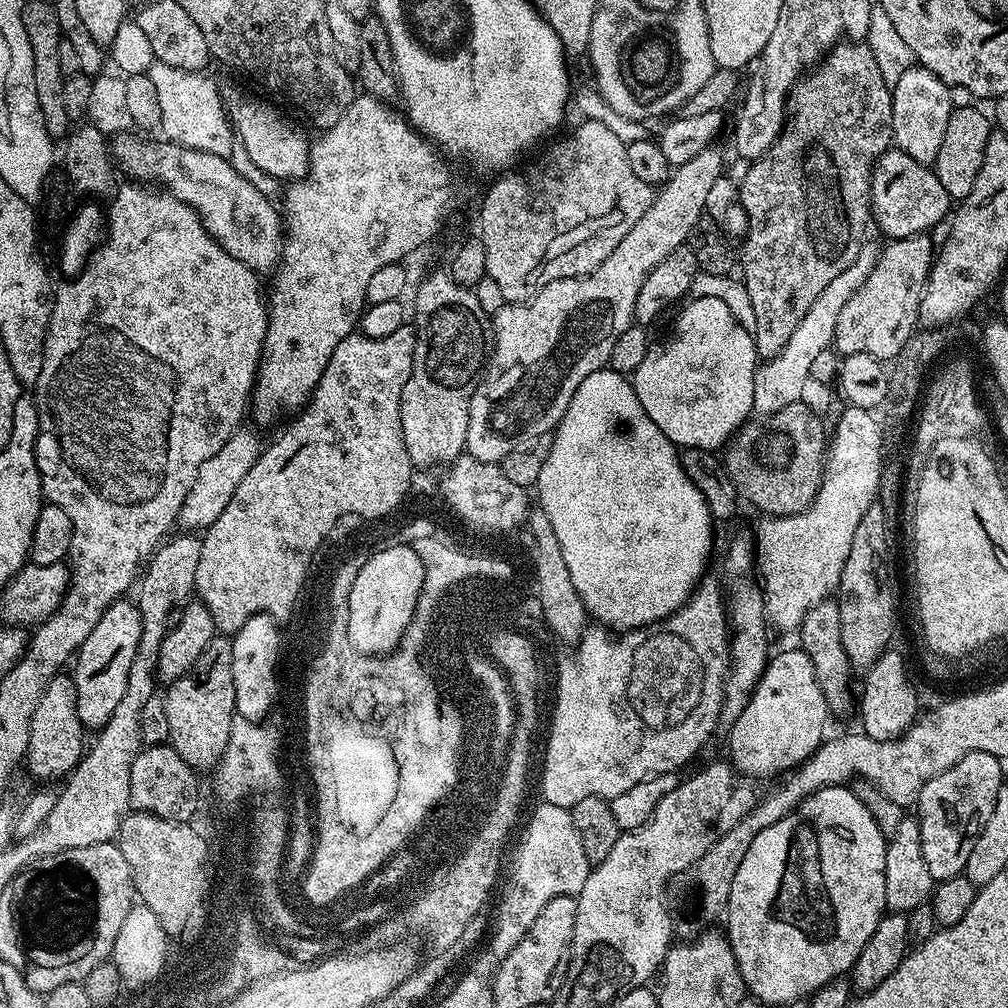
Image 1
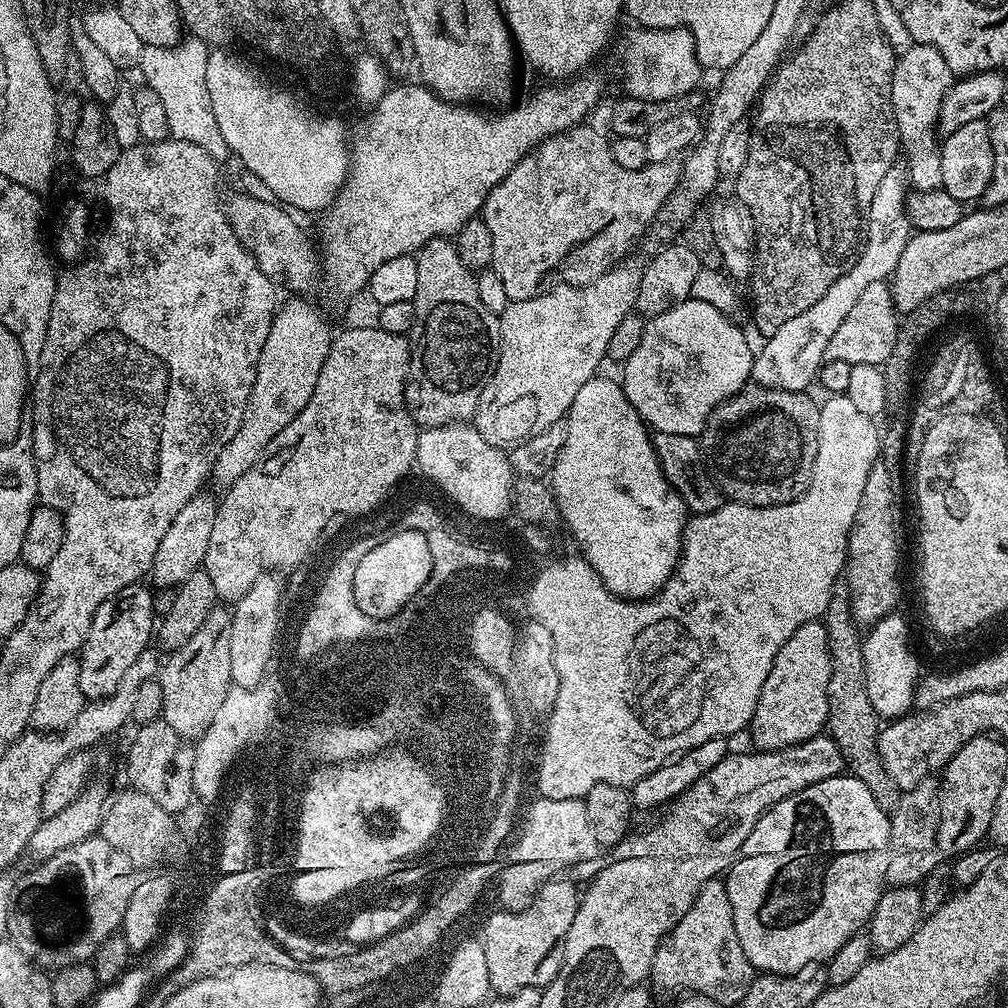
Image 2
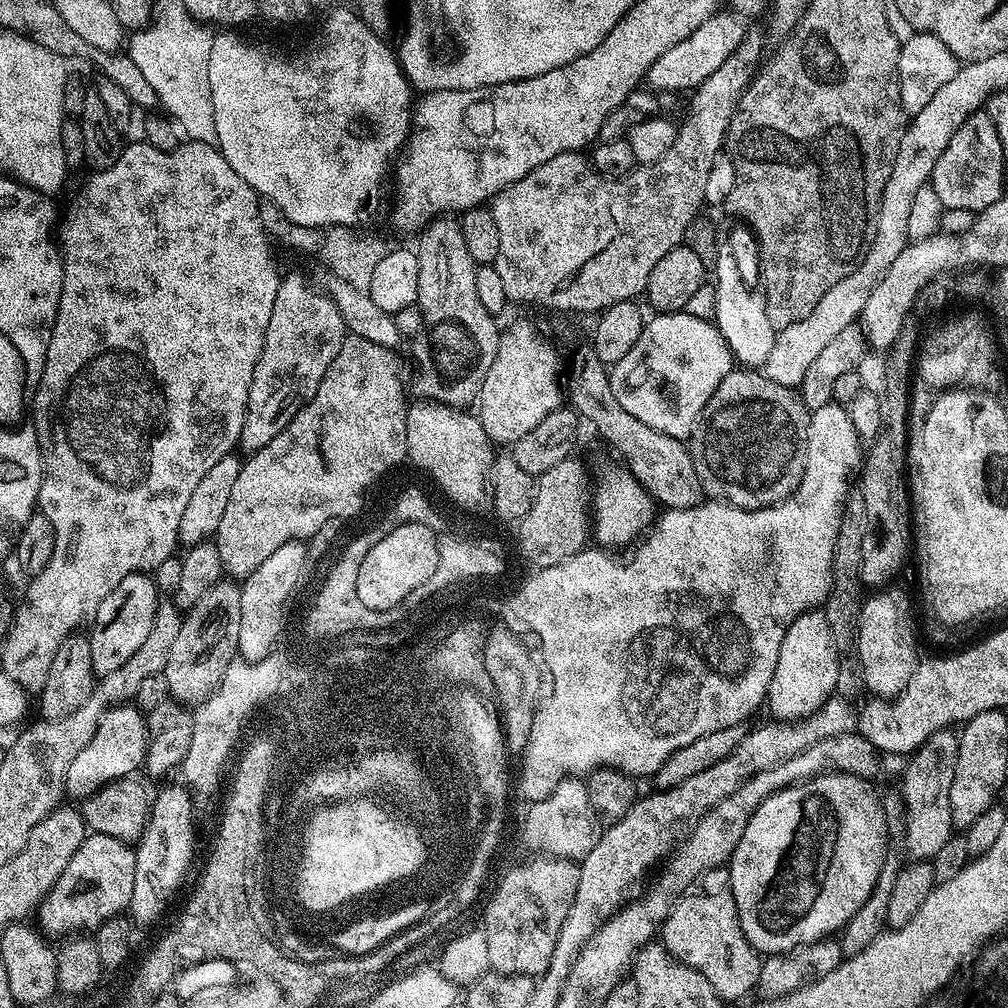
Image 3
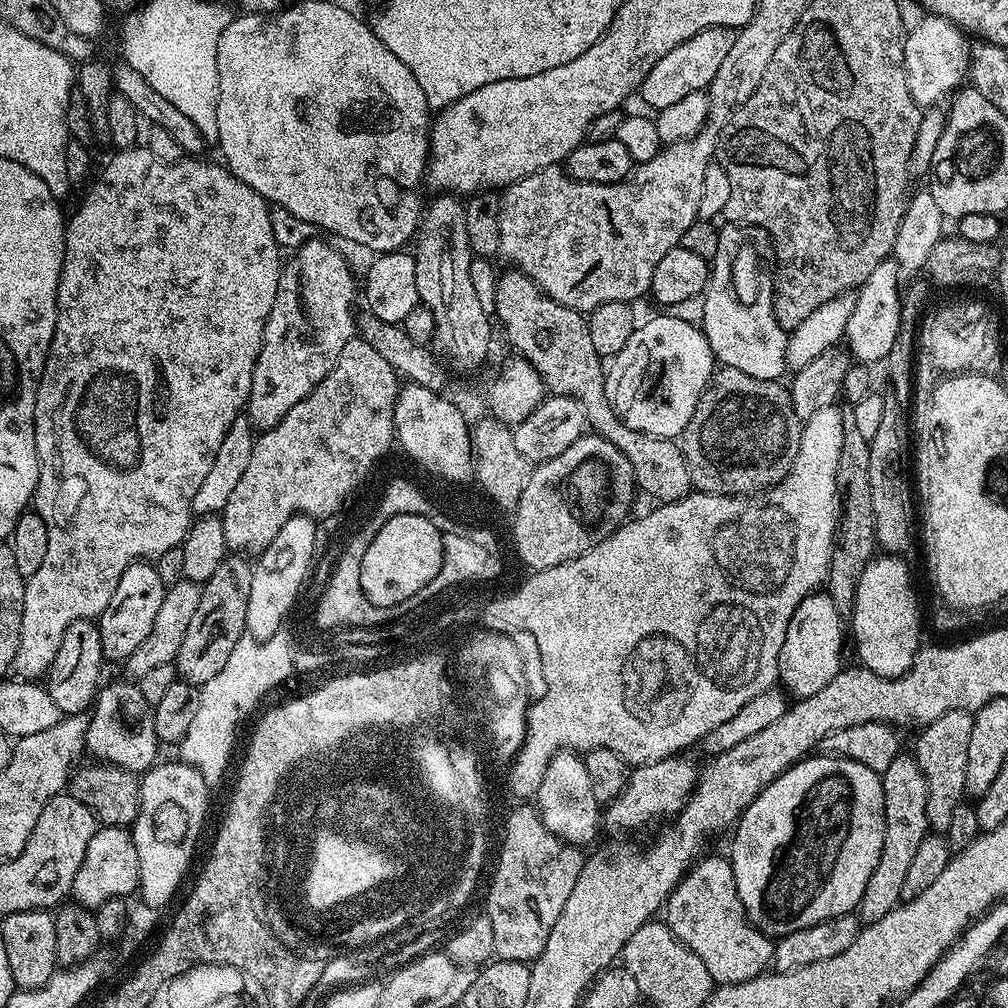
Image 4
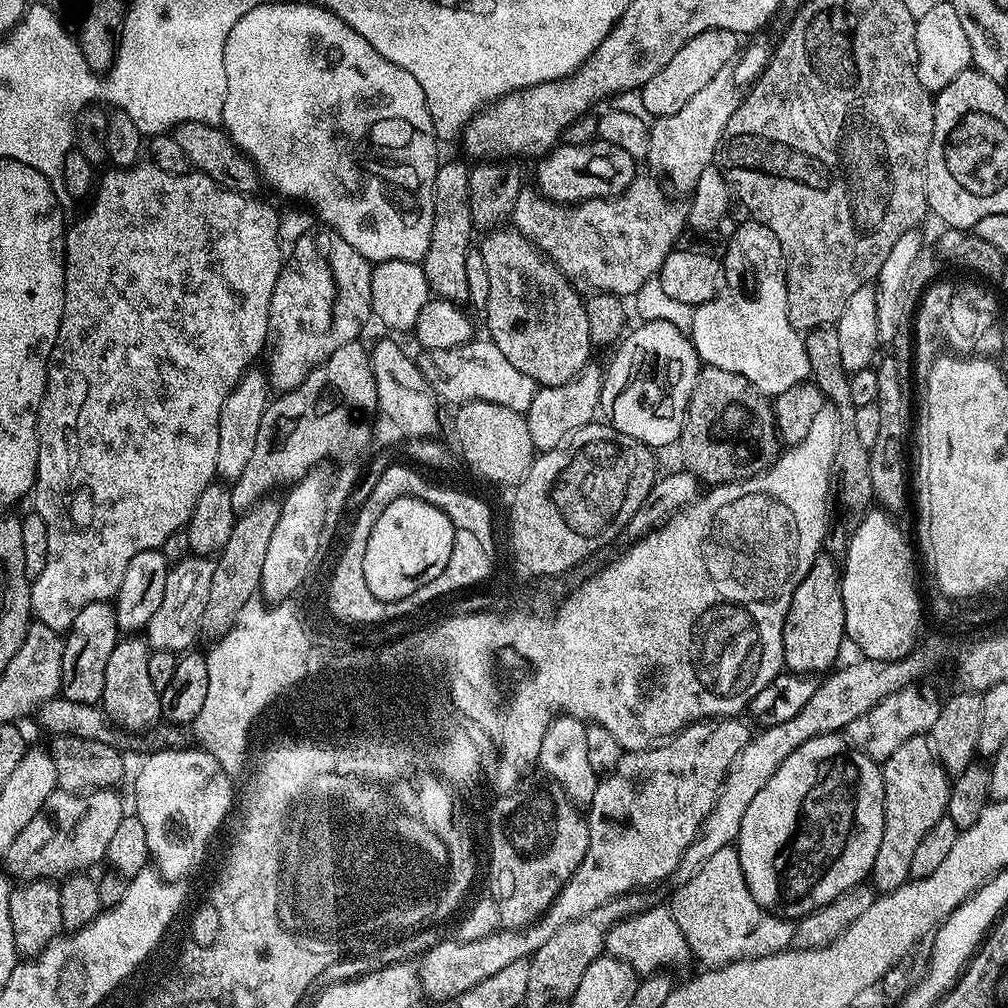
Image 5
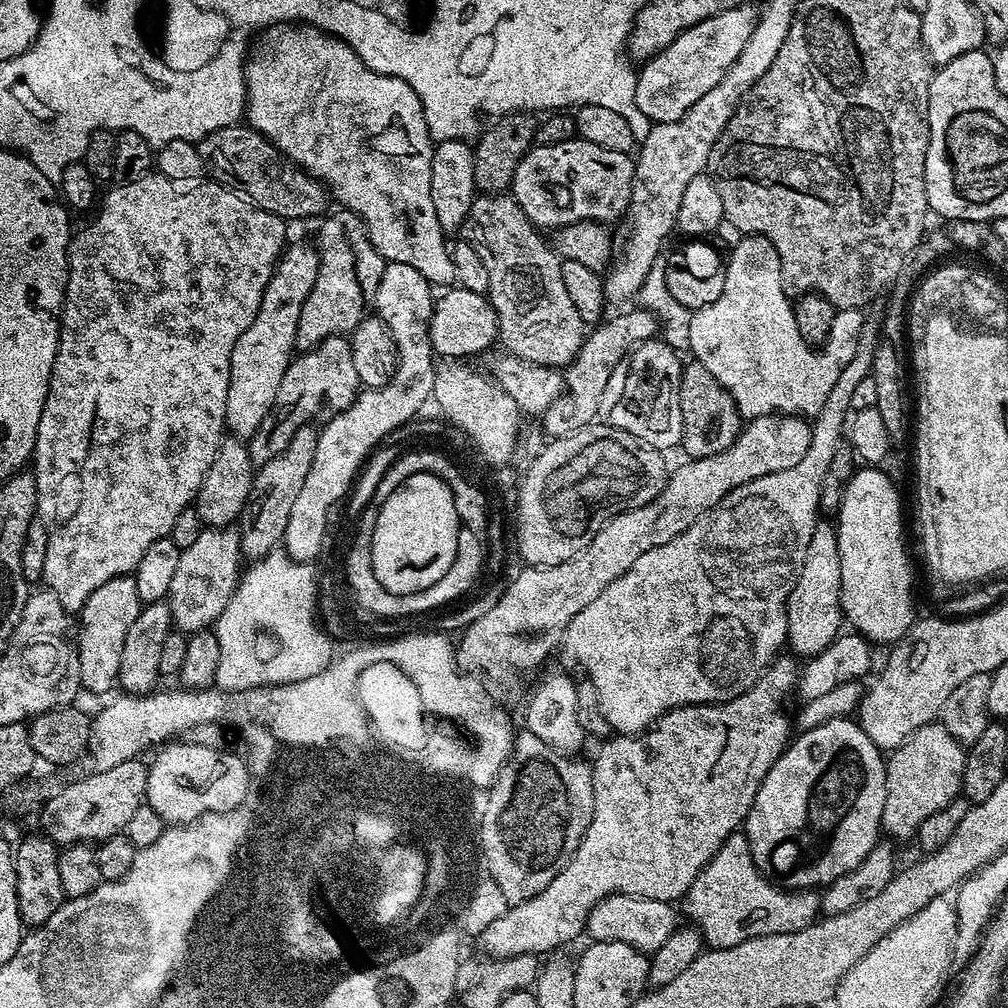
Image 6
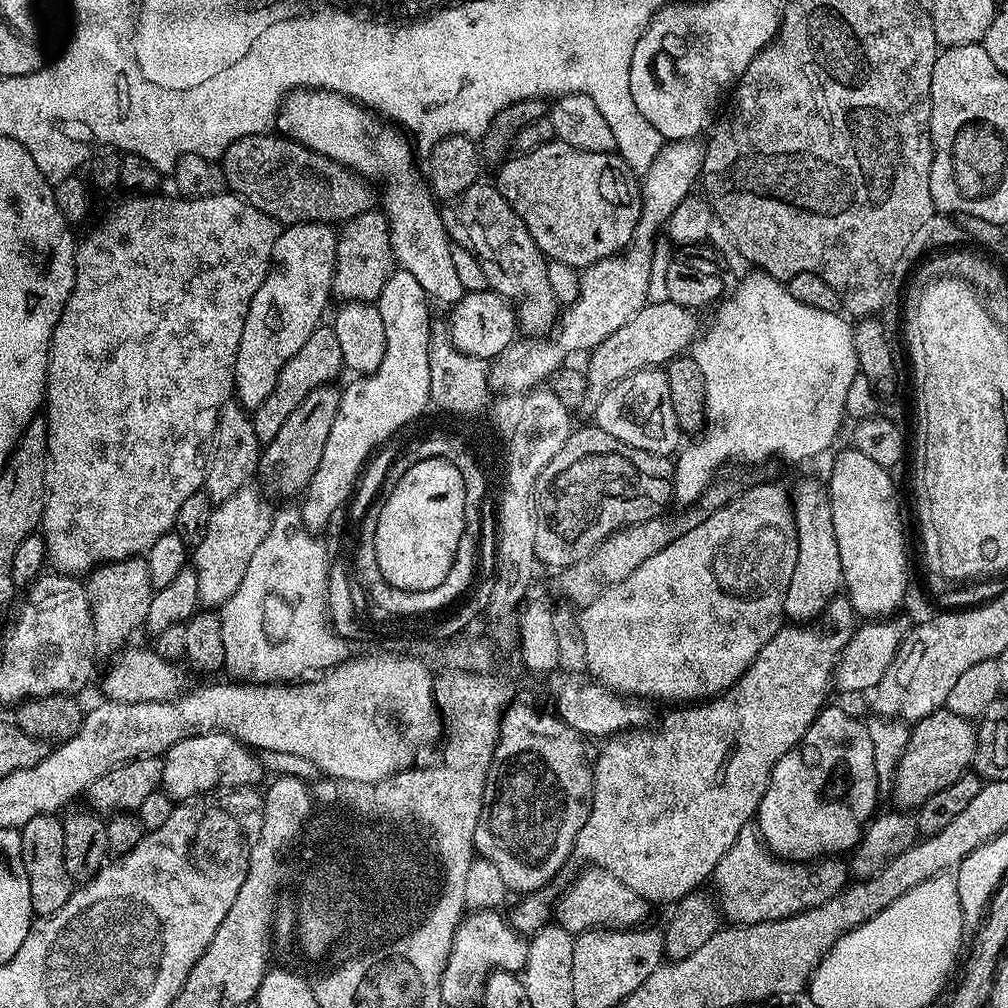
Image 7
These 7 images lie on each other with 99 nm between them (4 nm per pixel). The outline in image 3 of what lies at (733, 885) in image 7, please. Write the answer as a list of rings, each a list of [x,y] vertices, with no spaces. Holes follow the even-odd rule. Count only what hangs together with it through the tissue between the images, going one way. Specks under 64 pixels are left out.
[[[727,867],[703,872],[691,891],[671,905],[662,925],[662,943],[674,958],[698,970],[714,986],[721,1001],[736,1000],[747,992],[749,995],[756,987],[762,956],[750,946],[746,934],[742,934]]]

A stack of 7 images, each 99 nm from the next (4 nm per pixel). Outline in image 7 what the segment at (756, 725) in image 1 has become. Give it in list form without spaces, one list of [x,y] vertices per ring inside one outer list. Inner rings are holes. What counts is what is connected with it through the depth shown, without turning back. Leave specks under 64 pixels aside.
[[[800,480],[790,495],[798,534],[798,562],[786,590],[784,615],[792,622],[807,622],[816,619],[841,591],[842,558],[838,554],[838,538],[834,538],[834,514],[827,487],[821,481]]]

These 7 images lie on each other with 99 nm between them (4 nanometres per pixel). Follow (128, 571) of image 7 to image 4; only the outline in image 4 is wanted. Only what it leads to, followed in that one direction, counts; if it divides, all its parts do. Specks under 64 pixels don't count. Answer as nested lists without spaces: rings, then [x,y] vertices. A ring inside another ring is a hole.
[[[96,620],[70,622],[70,626],[66,626],[66,634],[62,634],[62,646],[58,646],[58,654],[54,654],[54,662],[48,667],[46,677],[50,698],[54,698],[54,706],[58,706],[64,716],[78,716],[93,707],[96,694],[102,687],[100,667],[105,667],[105,664],[99,623]]]

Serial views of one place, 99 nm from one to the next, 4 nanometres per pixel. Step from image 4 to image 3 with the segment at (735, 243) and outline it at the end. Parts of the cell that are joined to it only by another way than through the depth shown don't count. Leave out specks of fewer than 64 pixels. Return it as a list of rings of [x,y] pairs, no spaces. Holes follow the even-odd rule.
[[[724,226],[716,233],[718,238],[718,254],[714,275],[714,323],[722,334],[722,338],[728,343],[728,349],[733,357],[740,360],[744,366],[763,365],[766,354],[770,354],[770,346],[774,346],[777,329],[772,327],[770,318],[766,314],[766,302],[764,293],[759,283],[750,281],[744,277],[740,269],[741,259],[730,250],[730,227]]]

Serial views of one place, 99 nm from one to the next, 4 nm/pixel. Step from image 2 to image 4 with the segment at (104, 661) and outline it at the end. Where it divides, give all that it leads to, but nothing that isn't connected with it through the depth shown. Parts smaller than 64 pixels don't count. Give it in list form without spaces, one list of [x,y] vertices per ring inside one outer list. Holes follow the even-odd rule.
[[[152,562],[132,564],[122,574],[122,578],[118,578],[118,590],[114,590],[110,606],[106,606],[106,610],[98,617],[105,661],[127,662],[130,654],[134,654],[134,650],[142,646],[154,627],[154,618],[162,606],[165,587],[162,578],[158,578],[155,563]]]

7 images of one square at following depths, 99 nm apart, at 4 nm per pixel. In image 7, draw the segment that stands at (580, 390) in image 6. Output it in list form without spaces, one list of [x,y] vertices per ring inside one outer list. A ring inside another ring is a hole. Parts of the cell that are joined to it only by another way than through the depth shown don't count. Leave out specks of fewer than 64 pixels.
[[[673,300],[647,303],[624,326],[610,334],[605,341],[590,352],[587,357],[586,375],[588,385],[584,395],[584,404],[594,410],[598,402],[622,378],[634,374],[643,368],[667,366],[671,360],[685,355],[698,339],[696,328],[697,313],[691,308],[683,308]]]

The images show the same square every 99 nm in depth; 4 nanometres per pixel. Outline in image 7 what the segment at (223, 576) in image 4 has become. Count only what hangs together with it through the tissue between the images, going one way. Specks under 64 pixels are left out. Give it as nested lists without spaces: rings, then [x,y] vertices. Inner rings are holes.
[[[332,384],[310,390],[294,410],[282,422],[282,430],[274,439],[267,441],[260,453],[261,465],[272,464],[272,488],[284,496],[303,493],[308,487],[318,462],[322,462],[322,450],[326,450],[326,438],[330,438],[330,429],[334,427],[334,414],[338,414],[338,402],[341,389]]]

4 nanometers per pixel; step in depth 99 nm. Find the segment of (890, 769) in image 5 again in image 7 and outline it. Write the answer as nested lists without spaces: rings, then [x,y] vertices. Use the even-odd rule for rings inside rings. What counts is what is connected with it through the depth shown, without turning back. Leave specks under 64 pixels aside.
[[[947,706],[915,721],[908,733],[908,745],[898,764],[896,777],[892,779],[890,795],[900,803],[897,805],[904,810],[916,810],[931,795],[962,778],[972,768],[976,730],[977,725],[973,721],[950,711]]]

